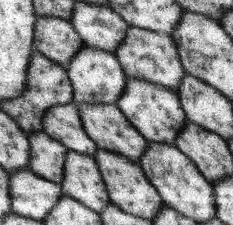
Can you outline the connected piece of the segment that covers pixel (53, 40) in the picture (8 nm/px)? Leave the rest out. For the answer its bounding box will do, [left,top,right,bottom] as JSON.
[32,17,82,69]

